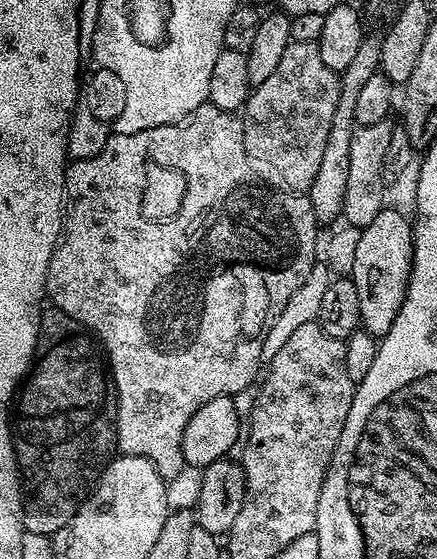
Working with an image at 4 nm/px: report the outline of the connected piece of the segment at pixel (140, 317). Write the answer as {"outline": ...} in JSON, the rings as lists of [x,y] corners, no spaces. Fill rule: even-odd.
{"outline":[[[206,101],[179,123],[159,125],[130,135],[110,134],[108,138],[102,142],[96,155],[72,160],[66,166],[67,202],[63,207],[63,234],[53,250],[45,290],[48,298],[53,298],[54,305],[65,314],[62,316],[96,327],[109,344],[117,382],[121,387],[116,450],[123,455],[147,457],[147,461],[155,465],[161,479],[172,481],[179,478],[181,470],[187,467],[183,457],[183,429],[187,429],[187,421],[191,421],[195,409],[207,405],[207,401],[215,401],[215,397],[220,395],[232,397],[254,386],[263,367],[263,341],[271,325],[275,325],[275,317],[279,317],[283,305],[287,305],[287,297],[291,297],[291,293],[299,289],[303,281],[307,281],[307,273],[311,273],[314,263],[318,262],[319,227],[308,194],[294,193],[288,189],[276,191],[273,187],[264,187],[253,176],[255,167],[245,148],[244,122],[234,112],[219,109],[214,103]]]}

